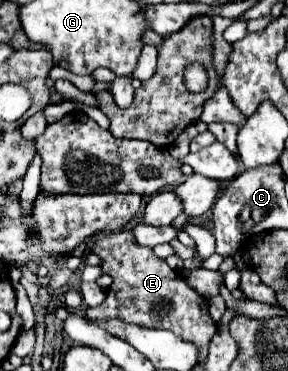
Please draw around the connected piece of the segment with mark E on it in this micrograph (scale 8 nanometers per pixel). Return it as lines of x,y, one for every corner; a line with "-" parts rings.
131,230
99,234
93,252
103,258
103,270
113,278
113,284
107,290
107,298
97,308
87,310
87,318
119,318
147,328
167,328
177,332
177,336
191,340
201,350
209,348
217,326
211,324
213,320
207,302
185,282
181,272
171,270
163,258
153,254
151,248
141,248
137,240
133,240

